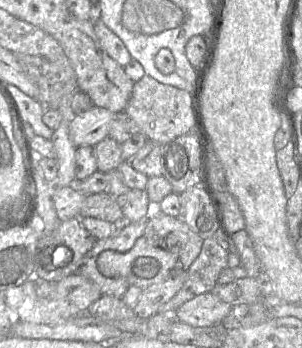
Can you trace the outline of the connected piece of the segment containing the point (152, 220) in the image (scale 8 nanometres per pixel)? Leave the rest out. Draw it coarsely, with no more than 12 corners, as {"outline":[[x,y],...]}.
{"outline":[[149,202],[144,234],[97,267],[141,289],[187,271],[204,239]]}

